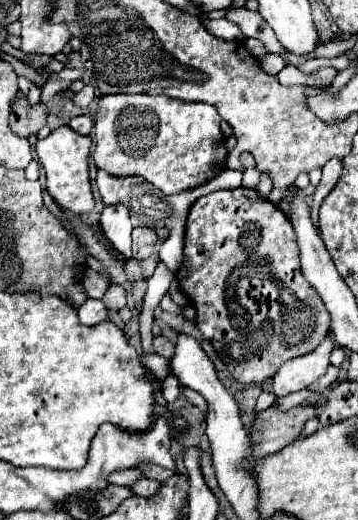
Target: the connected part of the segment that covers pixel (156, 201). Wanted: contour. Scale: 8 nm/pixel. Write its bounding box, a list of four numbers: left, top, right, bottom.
[96,168,242,273]

